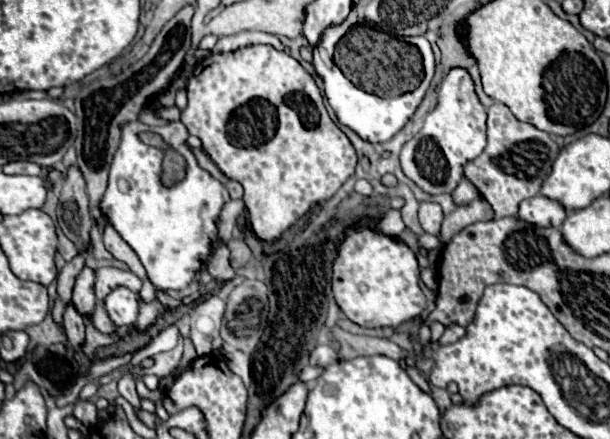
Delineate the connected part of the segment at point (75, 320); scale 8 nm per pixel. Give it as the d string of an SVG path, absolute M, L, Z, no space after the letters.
M68 303L66 311L64 311L64 329L66 329L66 335L68 335L70 347L76 351L80 347L80 343L84 341L84 319L76 311L74 303Z

